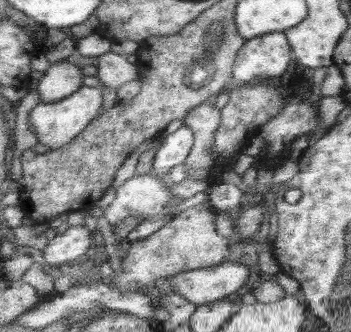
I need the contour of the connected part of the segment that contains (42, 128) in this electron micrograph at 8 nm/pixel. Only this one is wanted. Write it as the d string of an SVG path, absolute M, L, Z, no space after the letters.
M82 87L73 94L57 102L40 102L29 113L29 123L33 126L39 143L50 150L60 149L71 142L95 117L101 113L103 94L101 88Z

